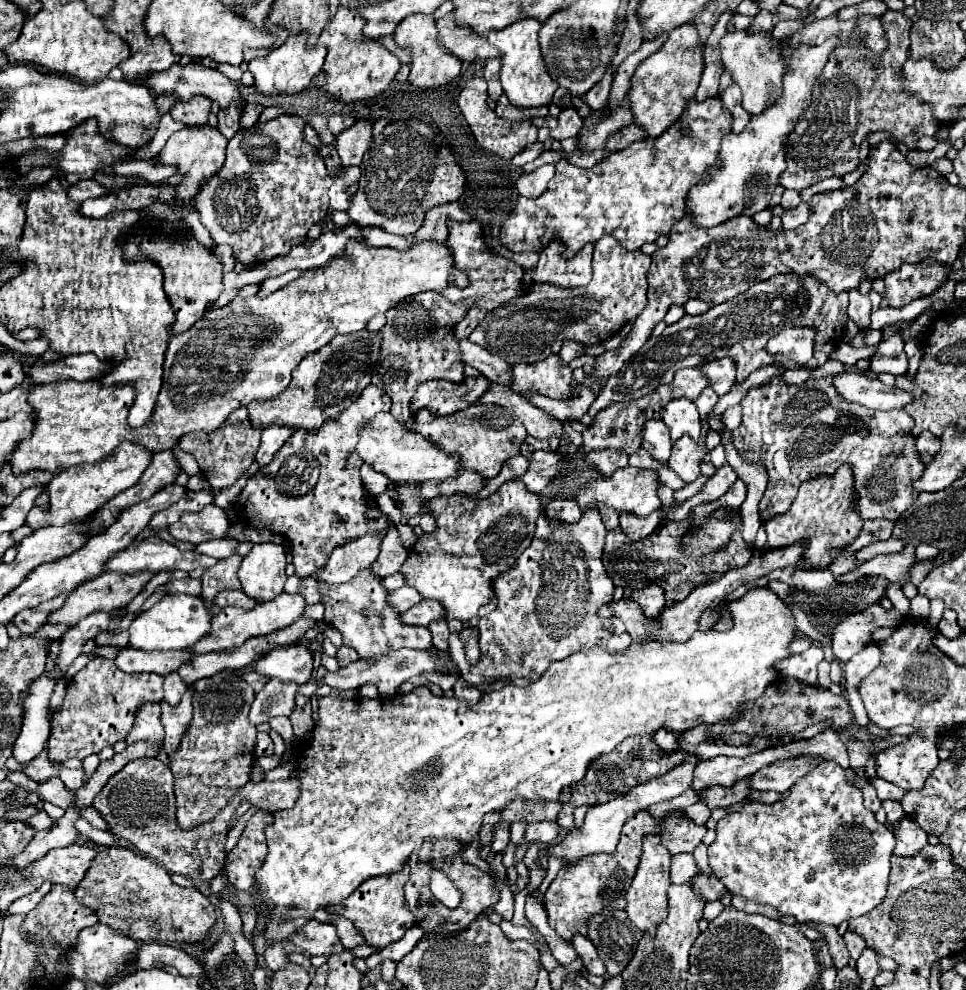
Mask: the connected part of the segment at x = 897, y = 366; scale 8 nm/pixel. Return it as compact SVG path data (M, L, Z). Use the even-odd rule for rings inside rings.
M899 335L877 345L875 355L869 359L869 369L875 373L903 375L907 371L907 355L903 351L903 339Z

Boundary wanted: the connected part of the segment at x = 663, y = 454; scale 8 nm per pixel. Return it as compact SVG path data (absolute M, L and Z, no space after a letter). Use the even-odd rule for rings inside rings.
M649 419L649 423L645 423L645 435L643 435L641 447L647 449L649 455L661 465L667 463L671 453L671 439L669 439L669 429L665 427L663 421Z

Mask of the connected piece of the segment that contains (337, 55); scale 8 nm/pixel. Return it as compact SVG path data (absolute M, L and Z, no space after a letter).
M339 7L339 11L321 31L319 41L317 41L317 45L327 47L325 65L321 69L321 73L327 75L327 85L321 85L317 89L345 105L383 93L391 85L401 65L401 61L393 53L389 53L383 45L379 45L377 41L363 39L363 33L361 33L363 23L365 21L361 19L361 15L357 15L351 9Z

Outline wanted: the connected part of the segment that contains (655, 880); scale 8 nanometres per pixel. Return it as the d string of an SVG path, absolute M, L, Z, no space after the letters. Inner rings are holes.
M645 835L643 839L643 857L637 867L637 873L631 881L631 887L627 891L627 915L629 919L643 931L649 933L651 937L655 935L655 929L667 915L667 889L671 885L669 881L669 861L671 853L661 845L661 839L657 835Z

